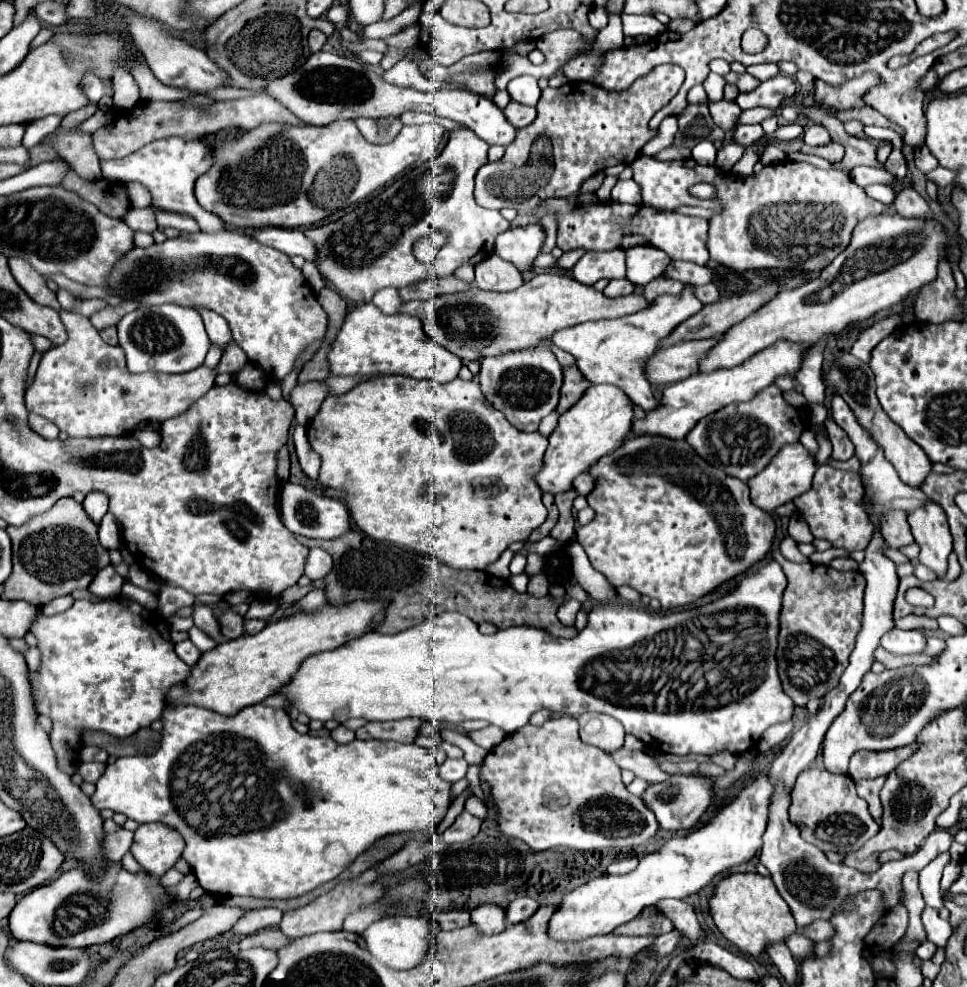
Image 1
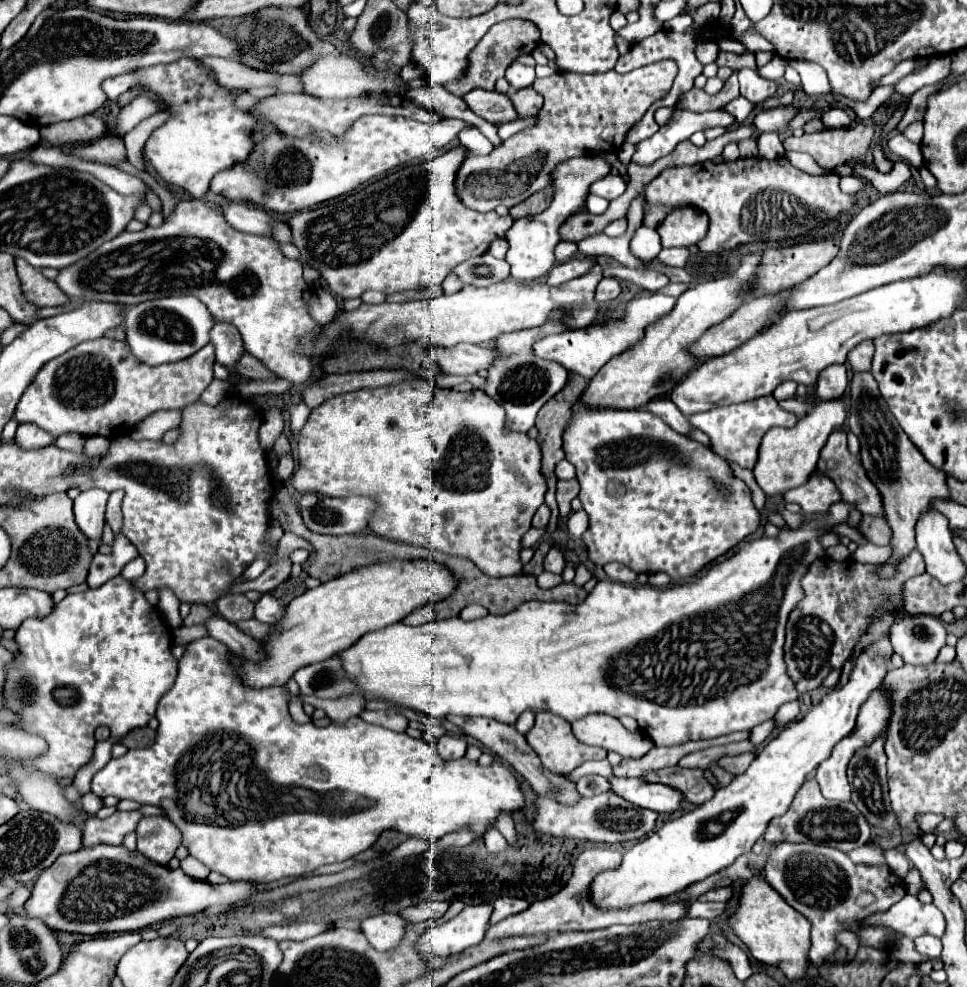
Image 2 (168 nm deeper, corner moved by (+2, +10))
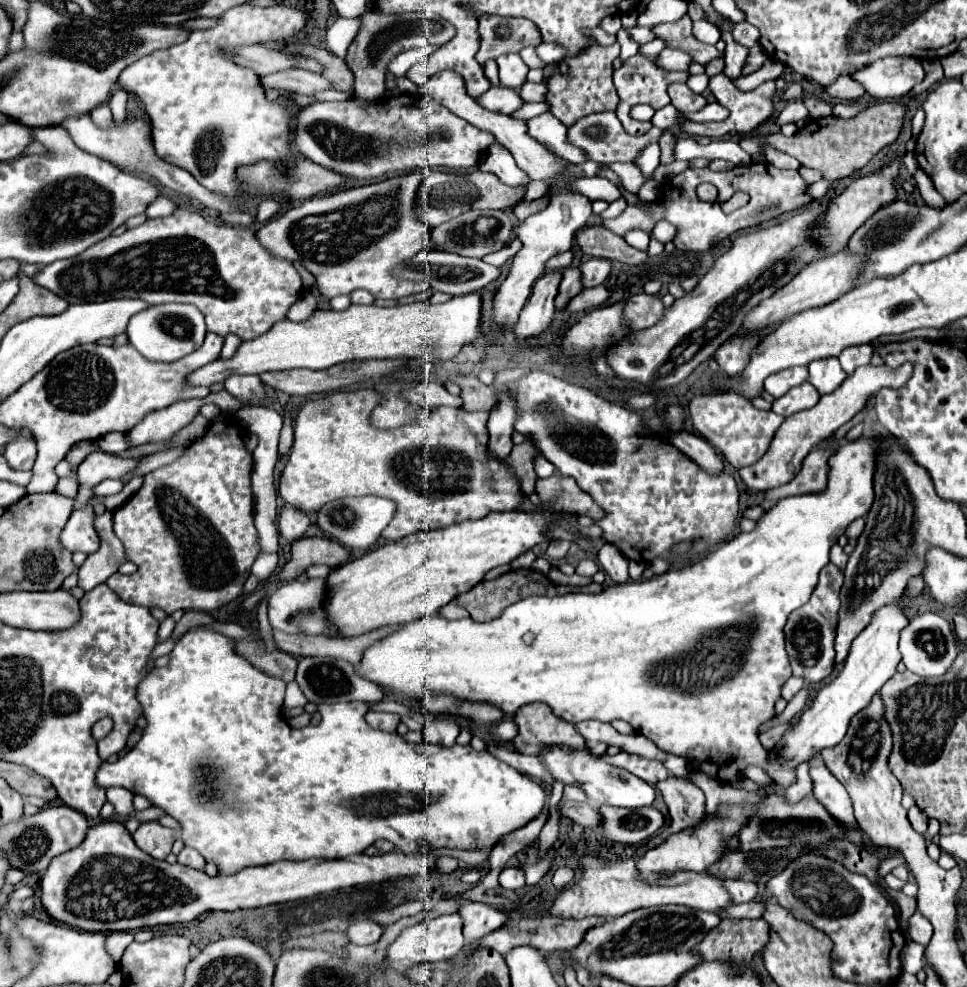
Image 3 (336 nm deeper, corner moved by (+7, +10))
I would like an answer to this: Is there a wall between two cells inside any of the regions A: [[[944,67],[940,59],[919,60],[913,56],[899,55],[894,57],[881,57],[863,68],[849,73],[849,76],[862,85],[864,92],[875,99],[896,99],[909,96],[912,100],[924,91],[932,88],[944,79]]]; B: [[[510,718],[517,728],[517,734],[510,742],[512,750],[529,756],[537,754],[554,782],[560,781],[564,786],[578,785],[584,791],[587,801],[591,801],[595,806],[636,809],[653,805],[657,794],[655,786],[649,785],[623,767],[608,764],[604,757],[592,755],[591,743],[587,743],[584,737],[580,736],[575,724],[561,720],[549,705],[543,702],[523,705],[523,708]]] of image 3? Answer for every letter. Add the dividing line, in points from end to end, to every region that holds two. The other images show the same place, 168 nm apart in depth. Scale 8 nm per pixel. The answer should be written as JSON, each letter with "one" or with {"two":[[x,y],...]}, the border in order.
{"A":{"two":[[921,60],[920,63],[924,70],[924,77],[909,91],[908,95]]},"B":{"two":[[587,743],[581,748],[569,747],[564,744],[550,744],[546,745],[538,754]]}}

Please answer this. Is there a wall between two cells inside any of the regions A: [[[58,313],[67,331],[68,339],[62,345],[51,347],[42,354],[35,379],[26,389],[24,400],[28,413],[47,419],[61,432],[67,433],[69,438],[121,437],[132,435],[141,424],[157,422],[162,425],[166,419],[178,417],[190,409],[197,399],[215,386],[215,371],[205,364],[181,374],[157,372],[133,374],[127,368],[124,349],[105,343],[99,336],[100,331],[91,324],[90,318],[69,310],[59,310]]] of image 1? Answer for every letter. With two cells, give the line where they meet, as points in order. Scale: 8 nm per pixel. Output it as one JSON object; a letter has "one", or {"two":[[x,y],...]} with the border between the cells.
{"A":"one"}

